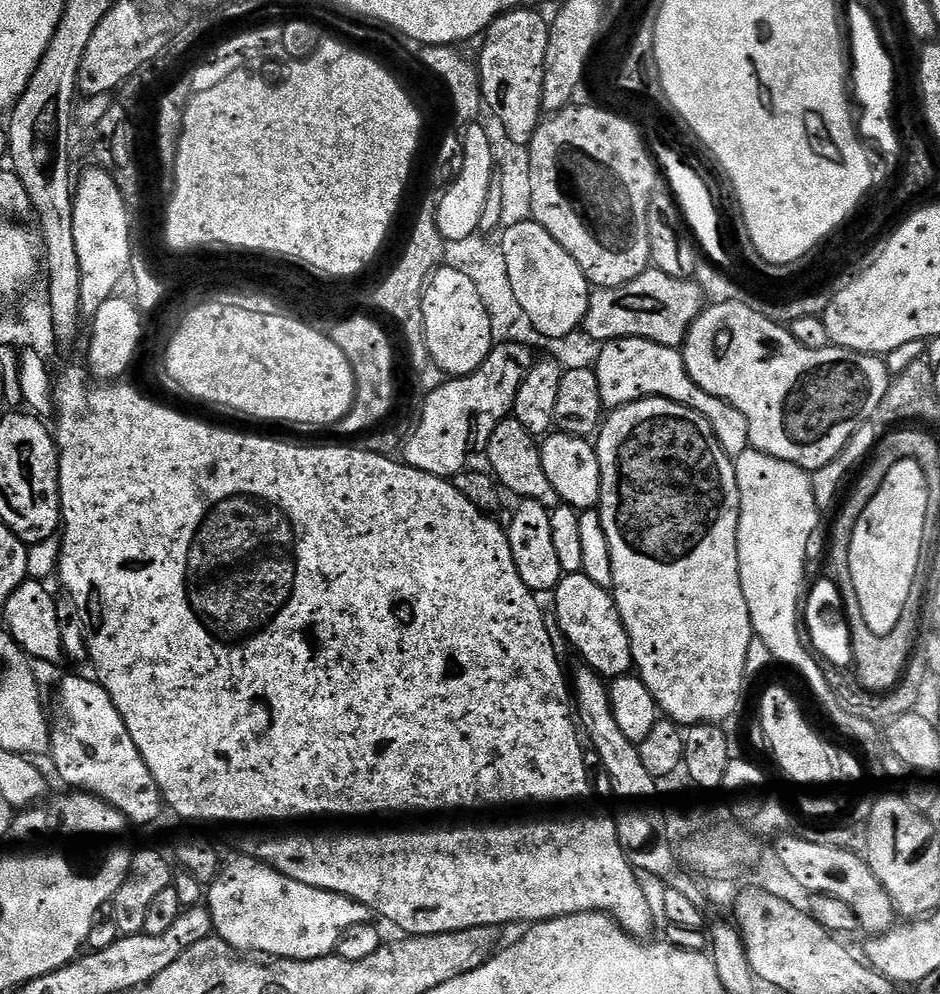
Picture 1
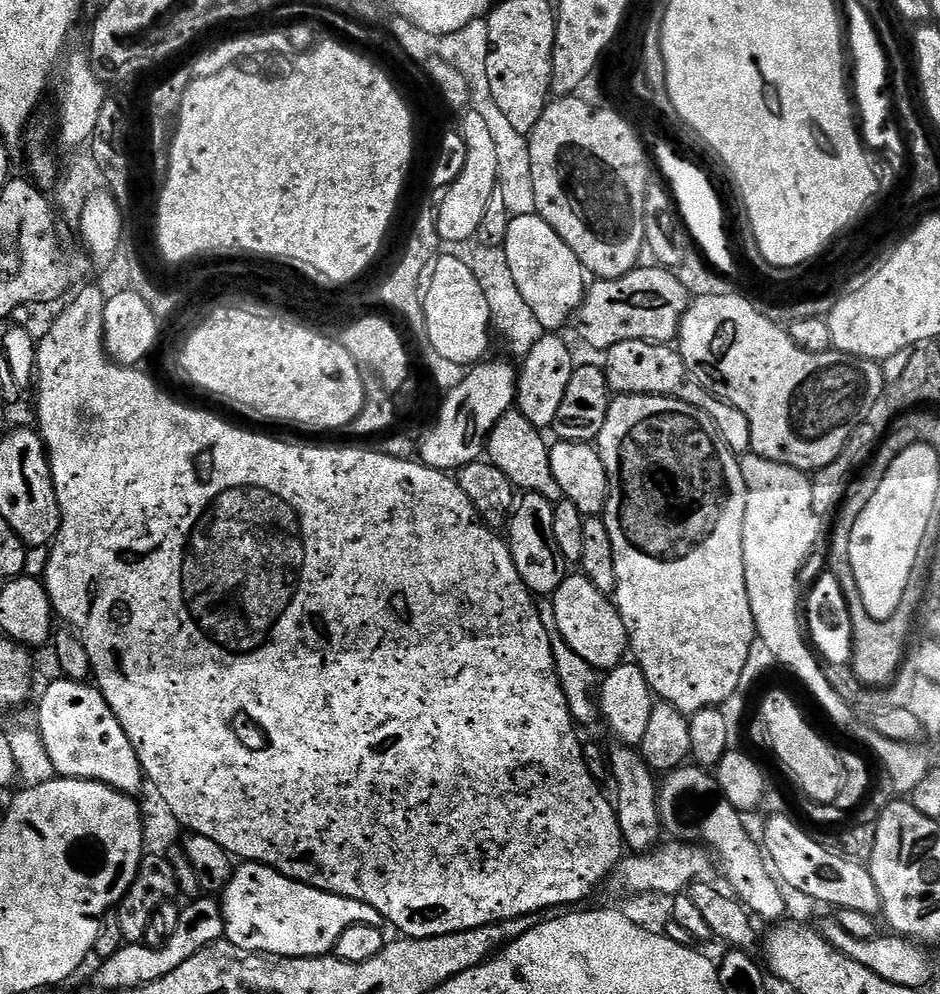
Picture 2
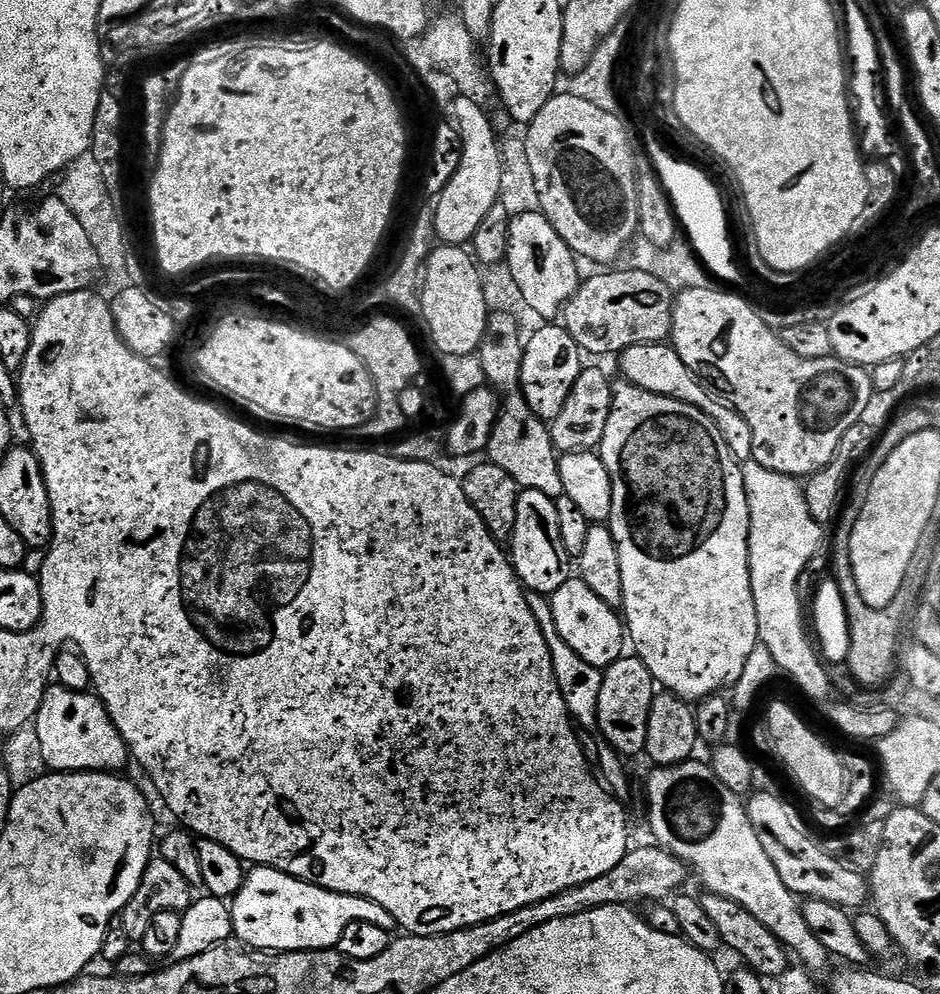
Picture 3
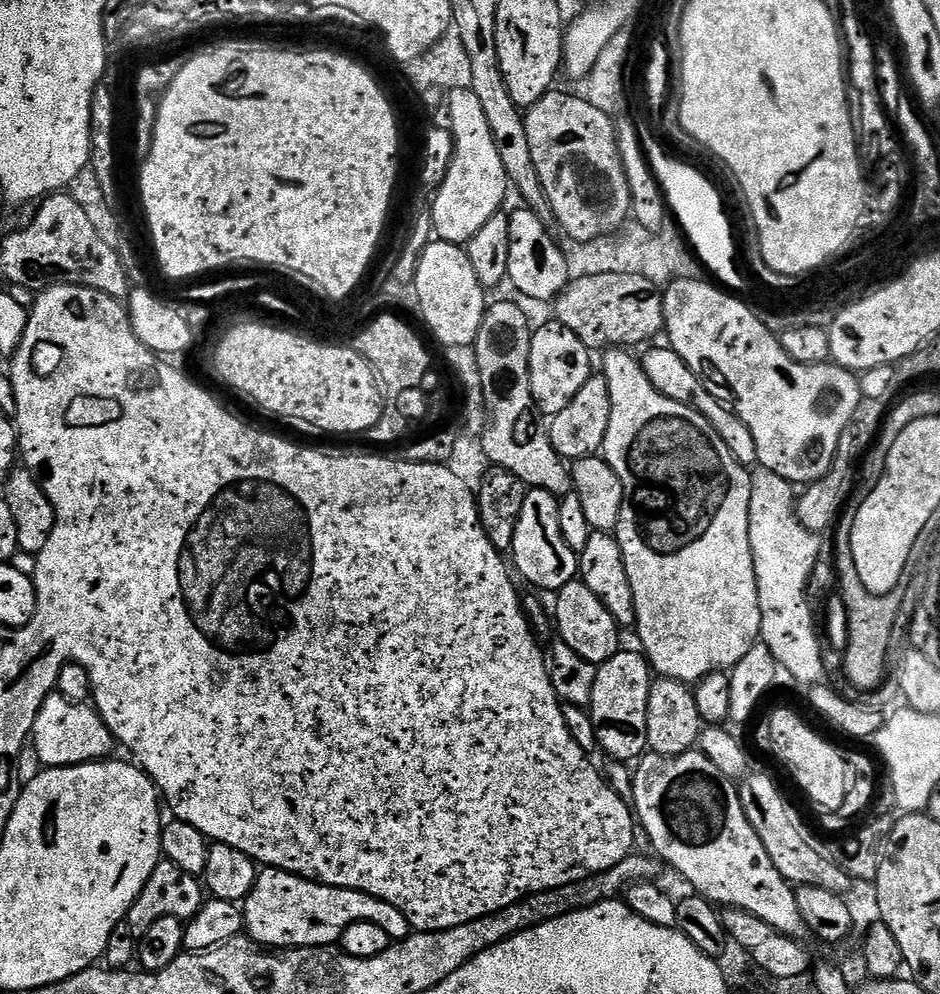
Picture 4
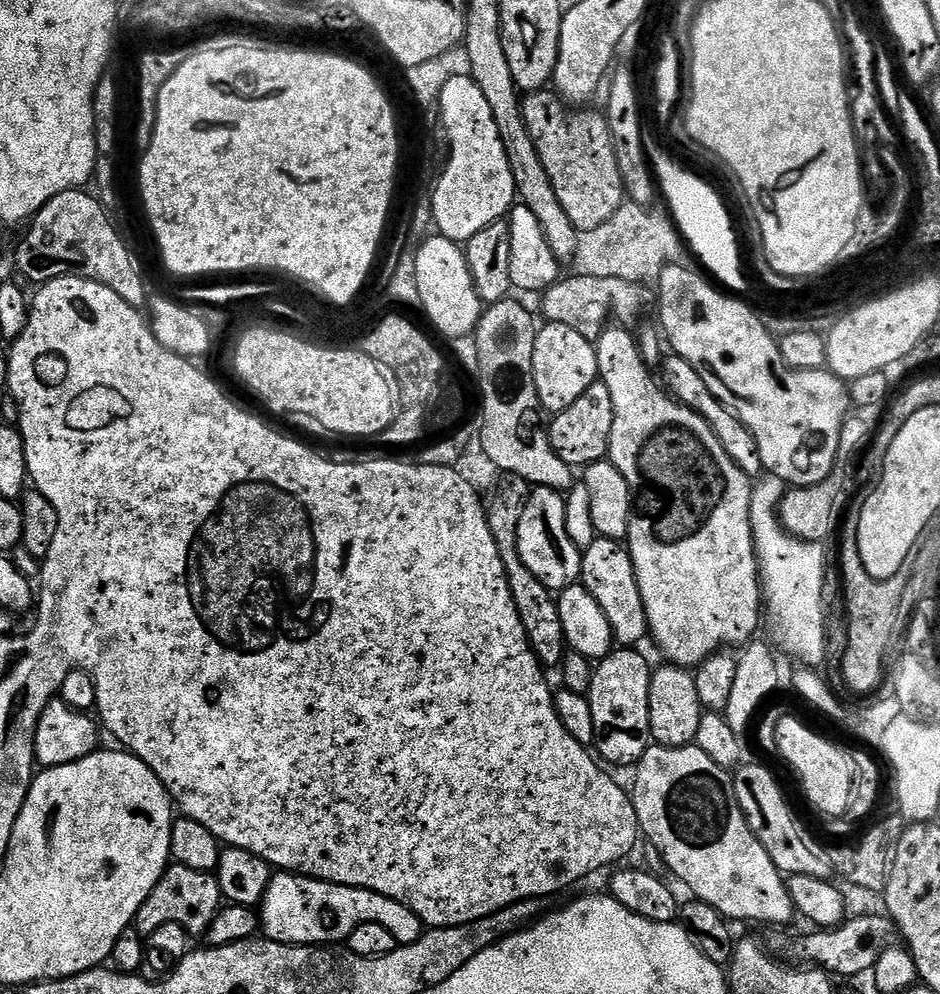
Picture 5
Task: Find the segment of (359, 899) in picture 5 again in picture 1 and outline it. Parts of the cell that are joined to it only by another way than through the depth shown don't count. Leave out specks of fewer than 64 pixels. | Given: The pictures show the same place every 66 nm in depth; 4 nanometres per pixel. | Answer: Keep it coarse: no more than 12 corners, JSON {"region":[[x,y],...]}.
{"region":[[236,854],[207,885],[215,935],[277,961],[333,955],[357,900]]}

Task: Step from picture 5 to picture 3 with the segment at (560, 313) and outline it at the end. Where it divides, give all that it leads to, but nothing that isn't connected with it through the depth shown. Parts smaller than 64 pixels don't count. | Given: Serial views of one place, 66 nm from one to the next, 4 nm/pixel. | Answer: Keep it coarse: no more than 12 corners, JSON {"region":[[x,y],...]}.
{"region":[[600,270],[562,313],[581,353],[615,357],[672,334],[674,290]]}

